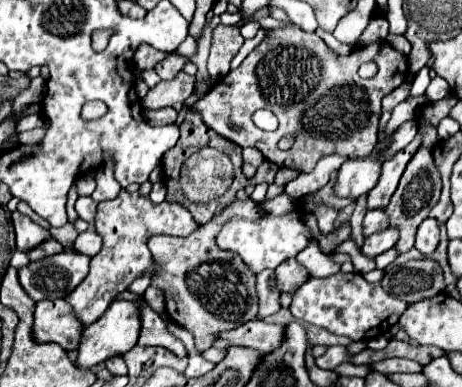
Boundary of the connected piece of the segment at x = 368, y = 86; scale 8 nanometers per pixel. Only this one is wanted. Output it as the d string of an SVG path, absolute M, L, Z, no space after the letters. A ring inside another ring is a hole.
M293 25L269 31L237 69L221 77L211 91L189 109L201 113L203 123L221 137L241 147L259 149L265 159L277 167L311 173L325 155L335 153L347 159L363 159L373 151L377 145L381 99L399 87L405 75L407 57L385 41L355 49L343 57L333 53L315 33ZM365 61L379 65L379 73L373 79L361 79L357 75L357 69ZM257 109L269 109L277 115L277 131L269 133L255 127L251 115ZM235 125L241 125L241 131L235 131ZM283 135L295 135L297 153L287 153L277 147Z

